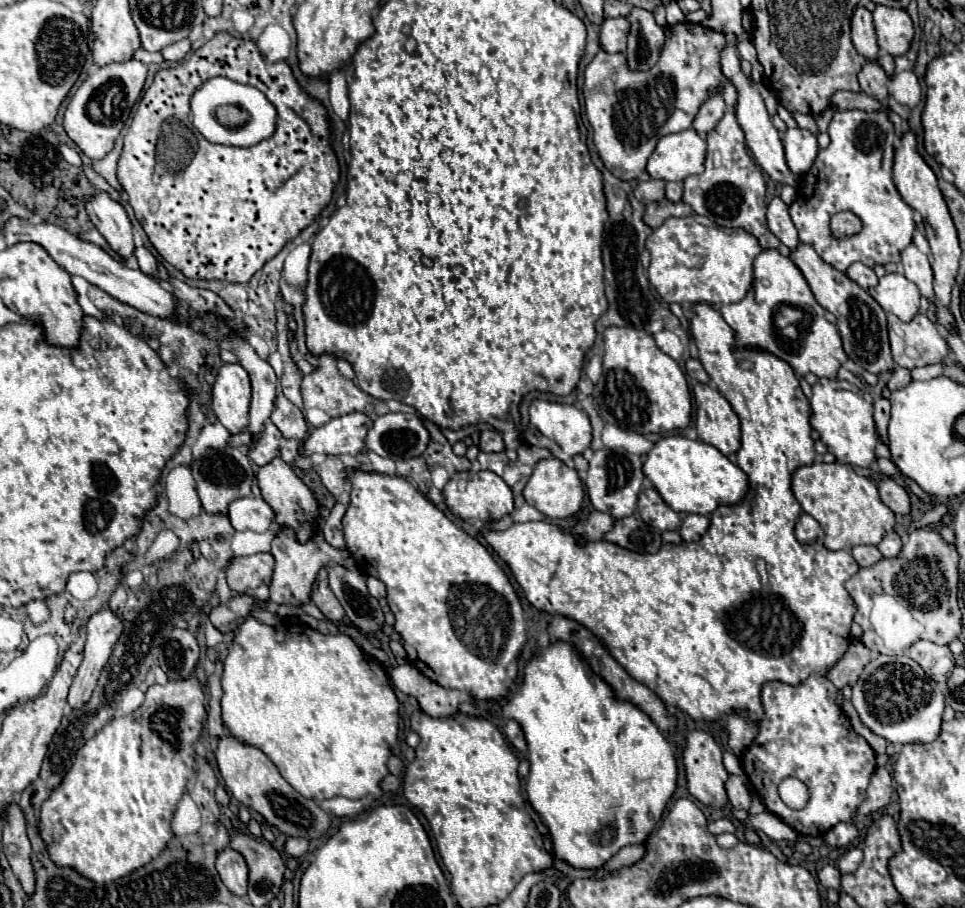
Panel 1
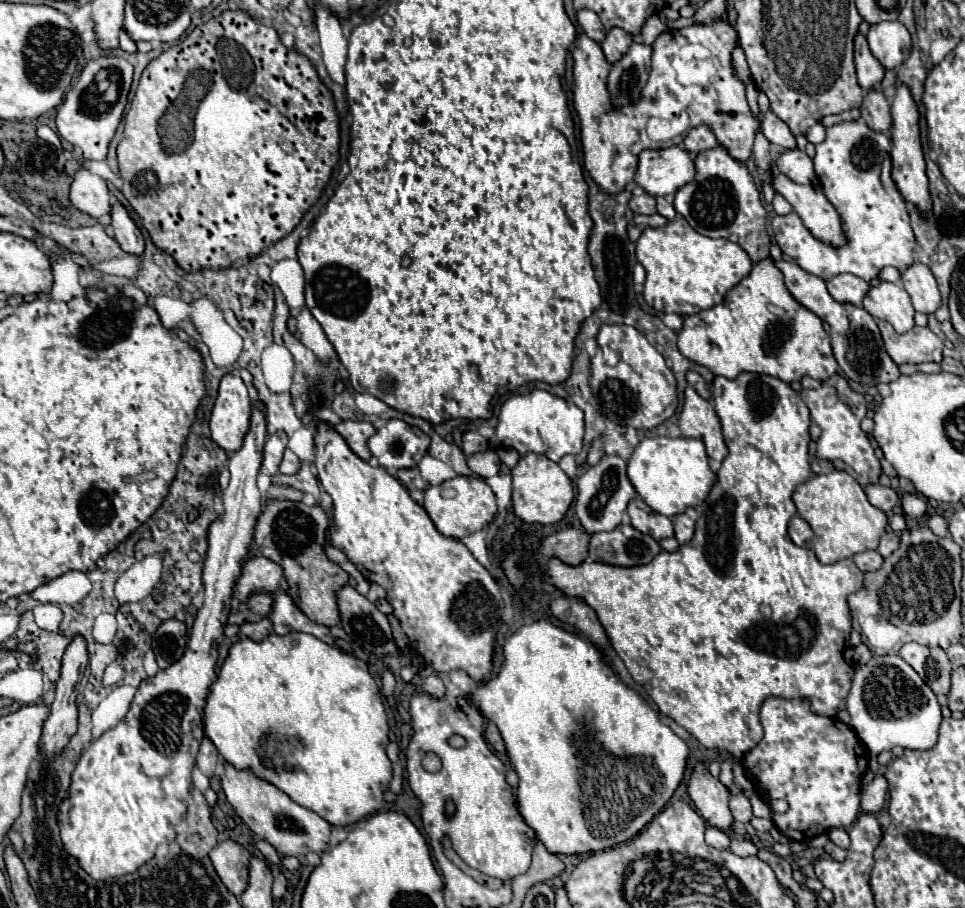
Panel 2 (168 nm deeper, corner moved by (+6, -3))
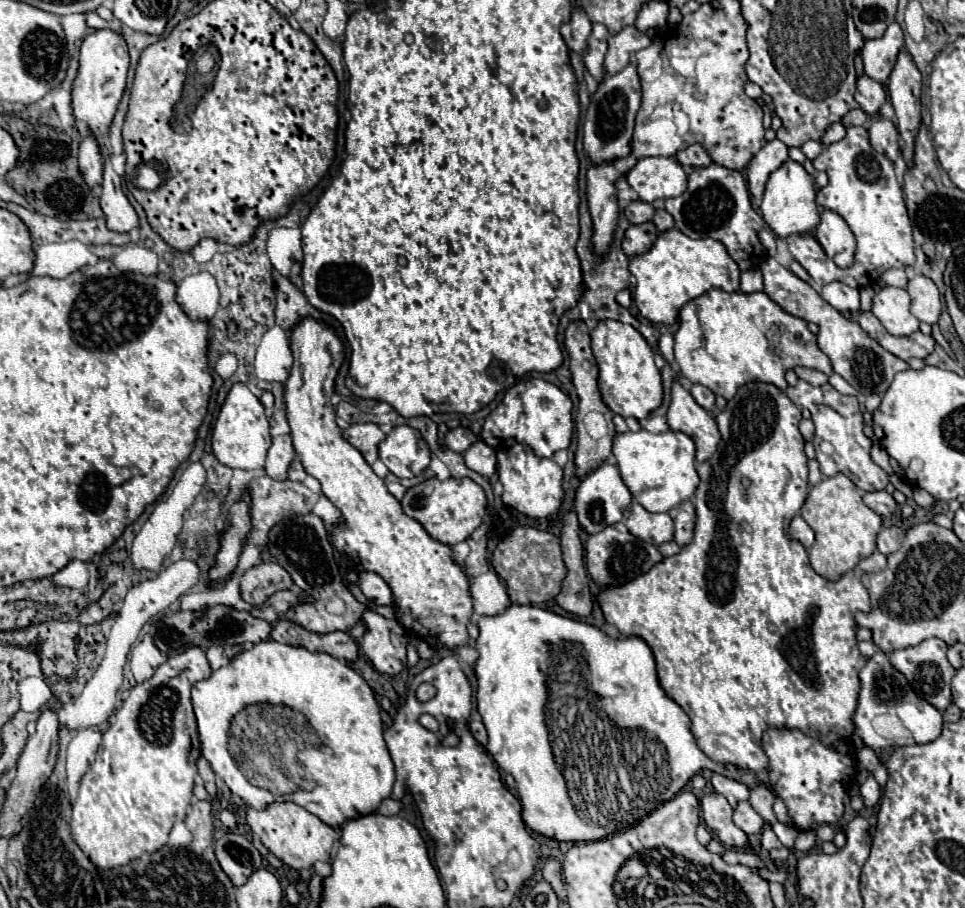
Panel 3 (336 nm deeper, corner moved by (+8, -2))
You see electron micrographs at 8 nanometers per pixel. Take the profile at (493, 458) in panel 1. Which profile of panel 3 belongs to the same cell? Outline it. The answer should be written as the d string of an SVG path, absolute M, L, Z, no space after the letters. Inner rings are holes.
M483 441L471 445L465 453L465 465L473 471L477 471L483 477L493 477L497 473L497 455L495 449L485 445Z

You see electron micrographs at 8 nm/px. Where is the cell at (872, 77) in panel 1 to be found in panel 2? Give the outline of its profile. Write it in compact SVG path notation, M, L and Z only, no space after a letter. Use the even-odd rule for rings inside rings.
M877 90L867 92L863 106L861 106L861 116L867 122L867 126L875 132L887 134L891 128L891 112L889 112L889 102L885 96Z

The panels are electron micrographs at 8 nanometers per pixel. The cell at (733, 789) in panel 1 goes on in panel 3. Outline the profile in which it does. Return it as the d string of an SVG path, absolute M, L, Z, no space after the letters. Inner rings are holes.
M739 801L733 809L733 821L737 827L741 827L747 835L759 833L759 815L751 807L749 801Z

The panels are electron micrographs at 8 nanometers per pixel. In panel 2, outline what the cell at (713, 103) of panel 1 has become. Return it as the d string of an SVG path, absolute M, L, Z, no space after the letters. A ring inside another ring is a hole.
M701 126L701 128L693 128L689 130L689 134L683 140L683 148L691 154L703 152L703 150L711 150L717 146L717 140L713 140L713 132L709 132L709 128Z

